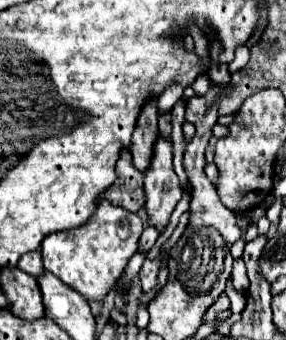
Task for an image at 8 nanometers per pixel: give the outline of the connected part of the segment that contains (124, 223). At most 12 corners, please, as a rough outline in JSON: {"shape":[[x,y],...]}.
{"shape":[[101,196],[83,226],[41,242],[43,266],[103,300],[143,222]]}

